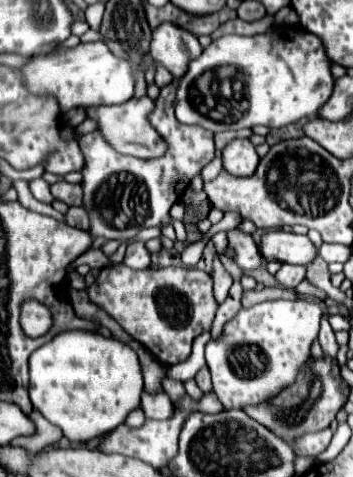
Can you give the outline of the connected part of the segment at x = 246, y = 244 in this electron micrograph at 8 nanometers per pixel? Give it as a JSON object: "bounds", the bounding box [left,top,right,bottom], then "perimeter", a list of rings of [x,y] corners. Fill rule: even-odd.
{"bounds":[227,229,261,271],"perimeter":[[[231,229],[227,233],[229,237],[229,245],[235,247],[235,263],[245,269],[245,271],[251,271],[251,269],[257,269],[261,265],[261,255],[259,255],[259,249],[253,241],[251,235],[245,235],[237,229]]]}

